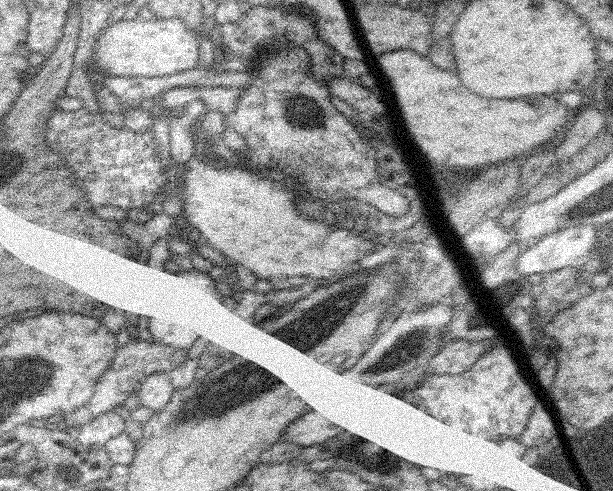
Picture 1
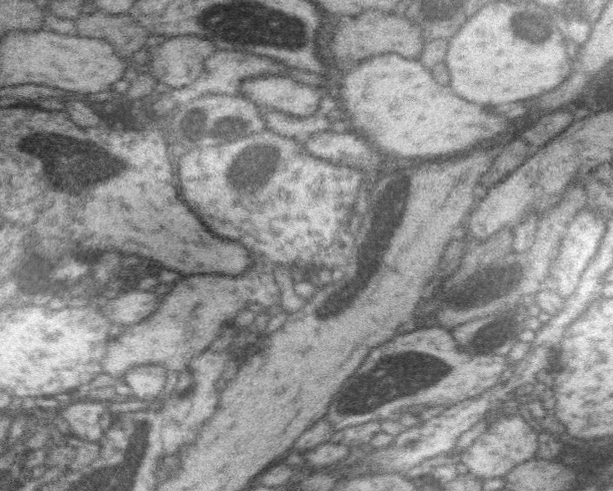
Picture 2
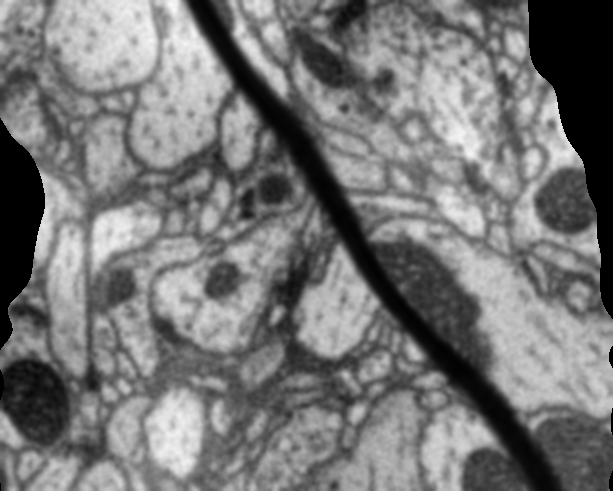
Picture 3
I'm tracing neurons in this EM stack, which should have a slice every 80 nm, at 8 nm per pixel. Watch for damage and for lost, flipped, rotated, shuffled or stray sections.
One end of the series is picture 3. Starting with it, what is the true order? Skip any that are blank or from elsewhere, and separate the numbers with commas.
3, 1, 2

